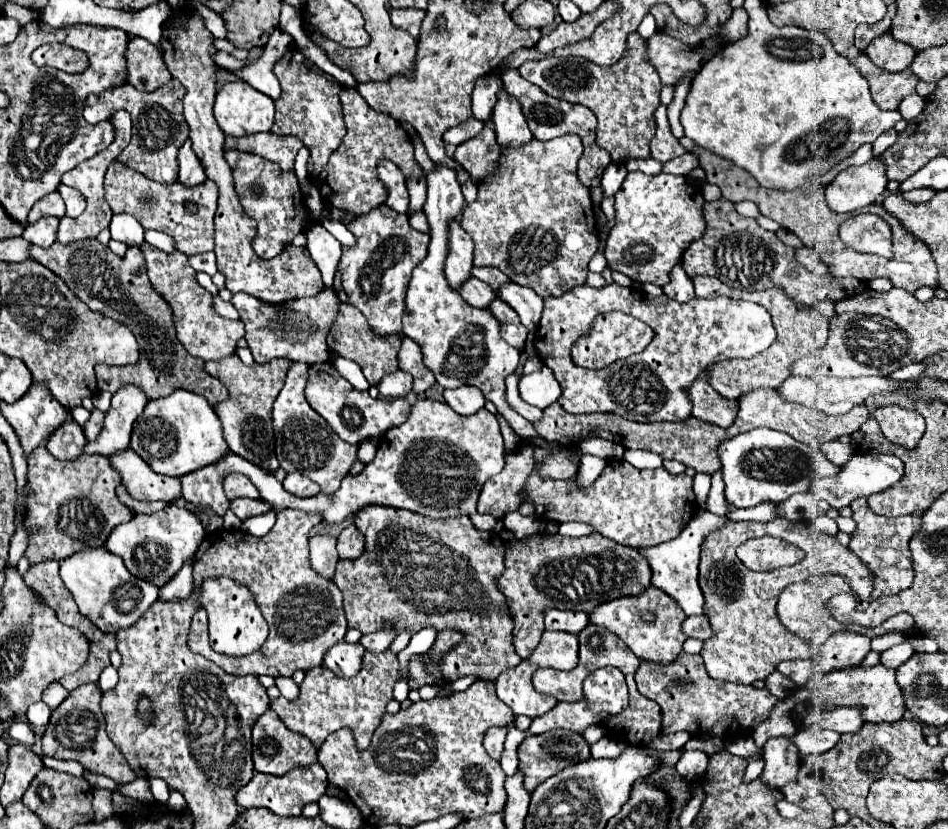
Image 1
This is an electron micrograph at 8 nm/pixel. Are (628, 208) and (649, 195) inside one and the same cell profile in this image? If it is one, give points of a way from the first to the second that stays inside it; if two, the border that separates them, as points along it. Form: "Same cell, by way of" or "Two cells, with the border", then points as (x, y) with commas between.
Same cell, by way of (645, 203)

